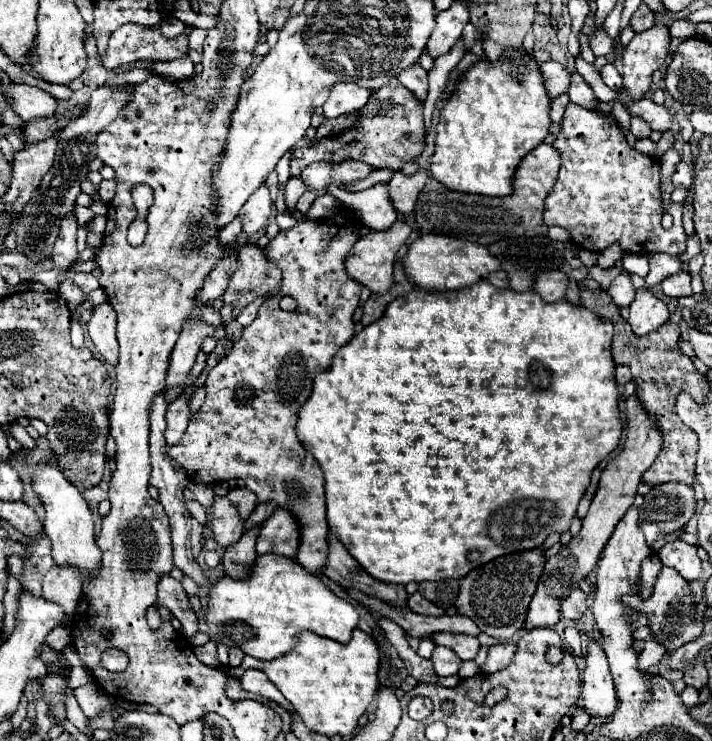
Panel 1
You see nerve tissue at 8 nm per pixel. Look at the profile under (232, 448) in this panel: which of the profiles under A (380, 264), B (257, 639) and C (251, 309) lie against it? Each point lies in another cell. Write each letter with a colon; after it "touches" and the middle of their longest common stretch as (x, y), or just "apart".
A: touches (346, 268)
B: touches (306, 569)
C: touches (256, 314)

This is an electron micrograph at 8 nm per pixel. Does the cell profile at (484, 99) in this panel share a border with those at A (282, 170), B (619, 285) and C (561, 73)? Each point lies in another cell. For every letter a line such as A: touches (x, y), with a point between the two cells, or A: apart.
A: apart
B: apart
C: touches (543, 82)

